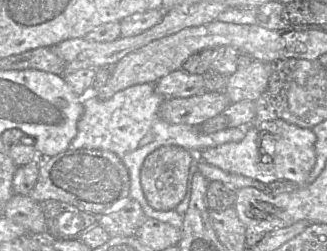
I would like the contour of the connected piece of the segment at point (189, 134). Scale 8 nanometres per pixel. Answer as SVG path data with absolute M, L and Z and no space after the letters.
M145 83L128 87L115 93L108 100L99 100L91 90L82 97L83 114L77 124L77 134L71 141L70 150L102 149L115 153L124 163L130 178L129 197L136 200L146 217L168 223L181 230L183 216L173 210L158 211L147 202L140 184L140 170L145 158L162 146L175 145L192 153L217 147L219 145L239 142L245 137L246 129L235 127L211 134L199 131L198 126L188 124L170 124L159 117L159 107L166 99L157 94L154 84Z

